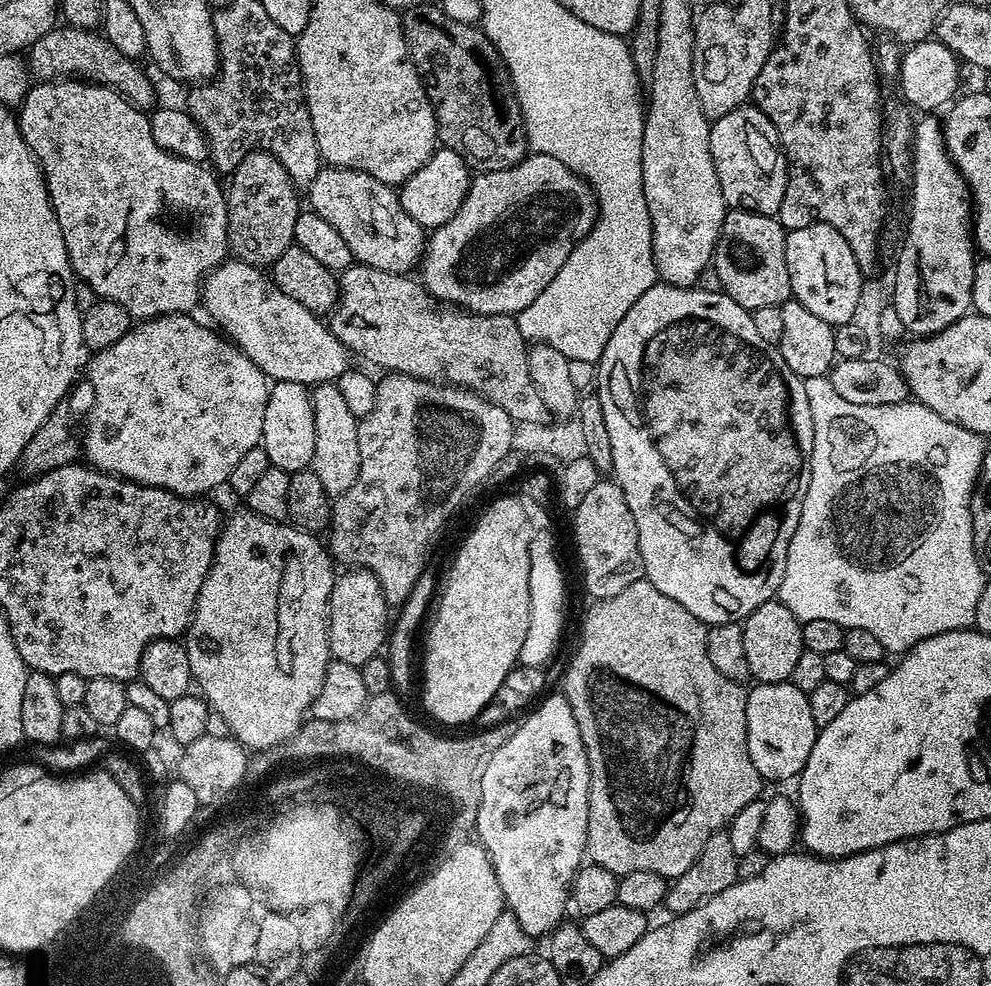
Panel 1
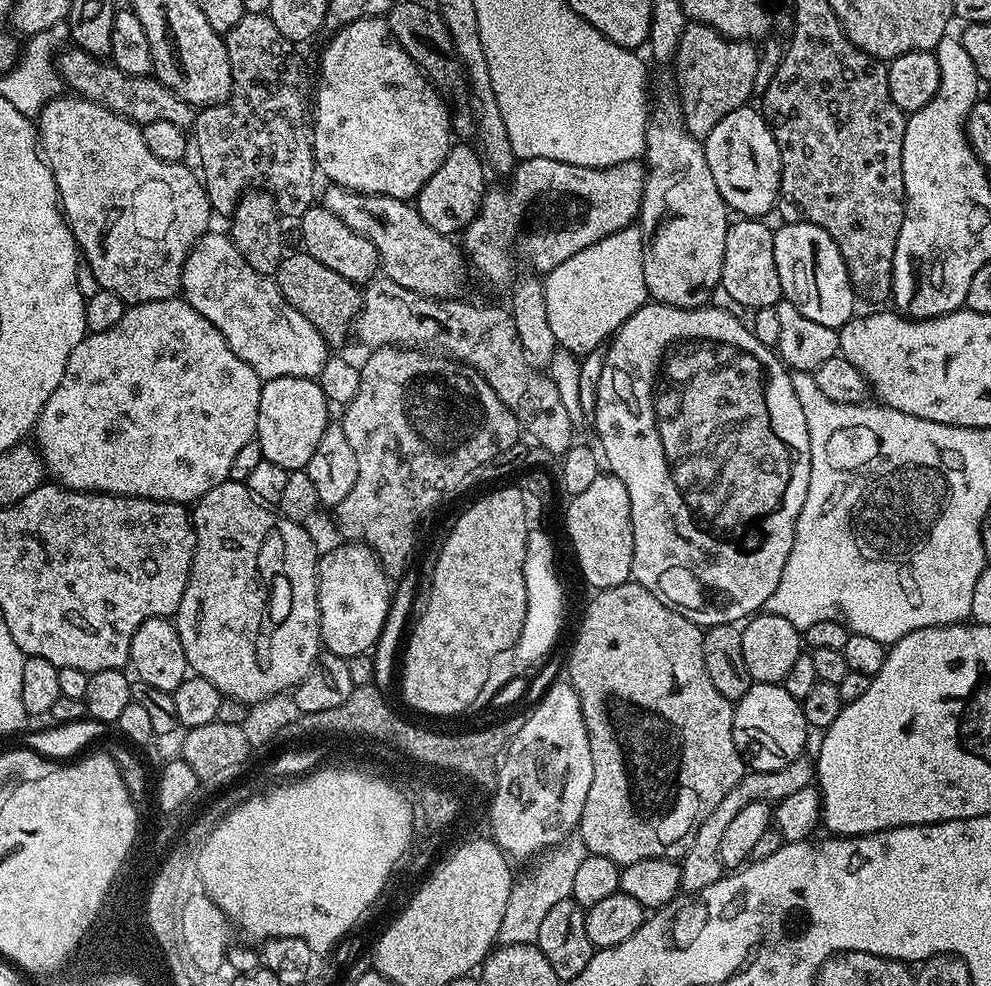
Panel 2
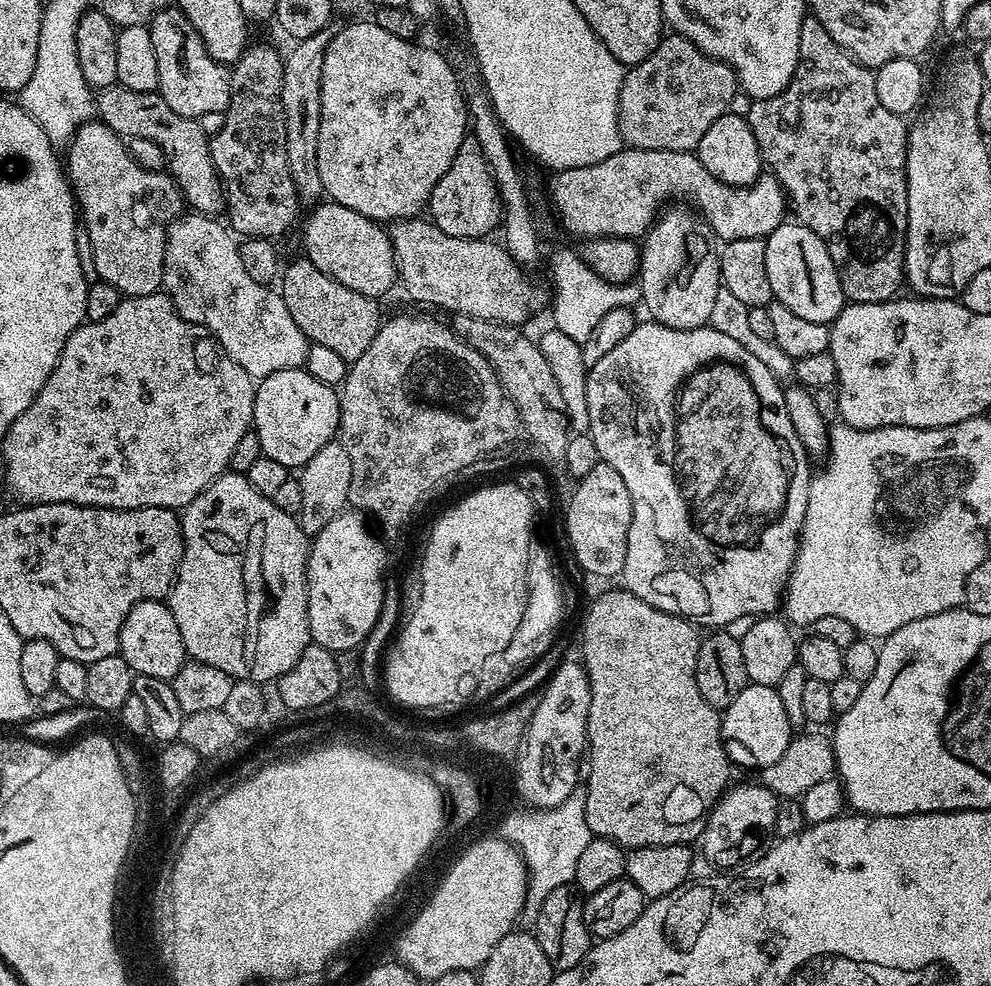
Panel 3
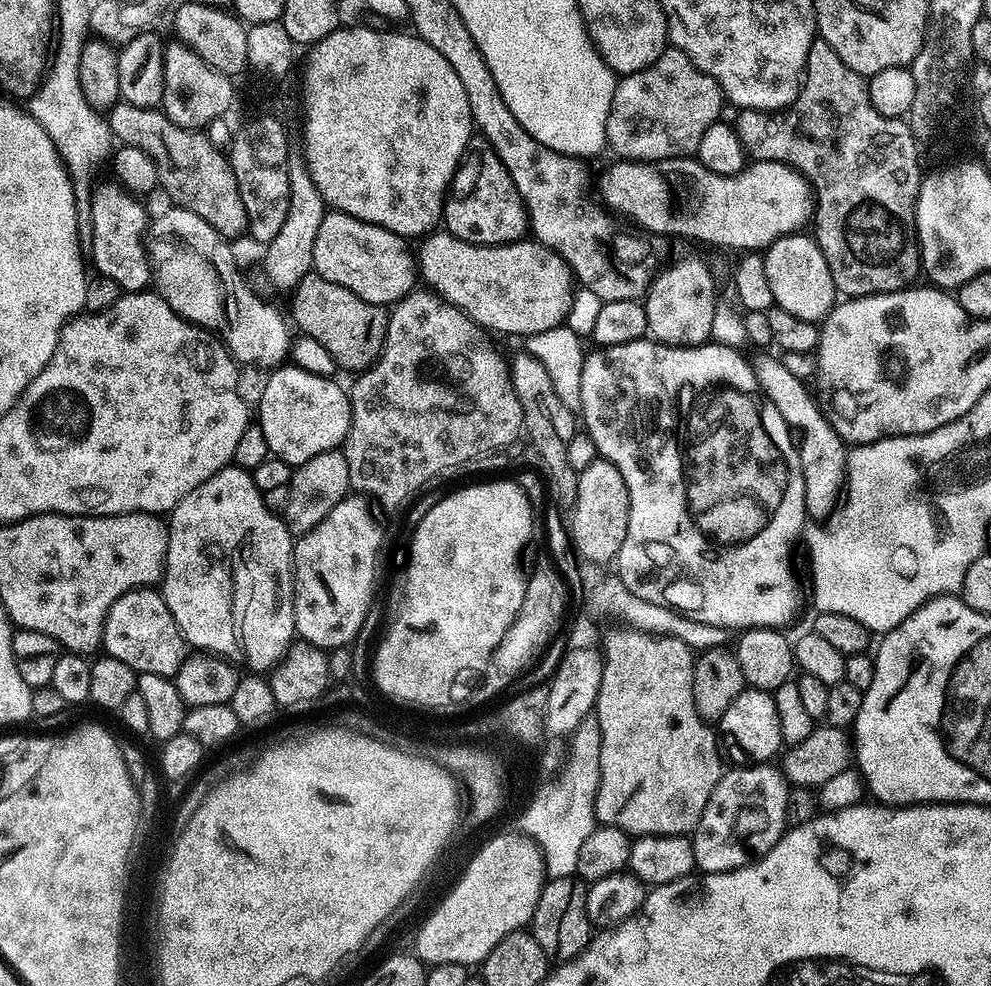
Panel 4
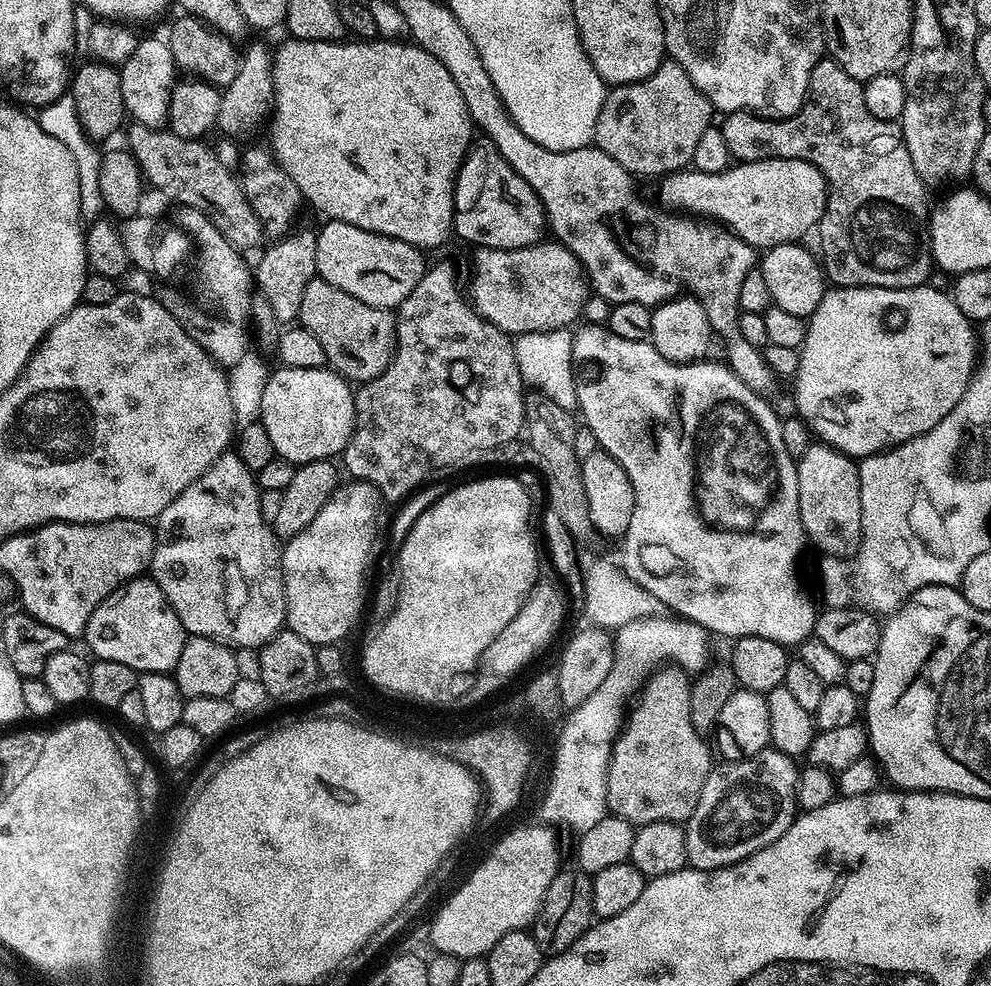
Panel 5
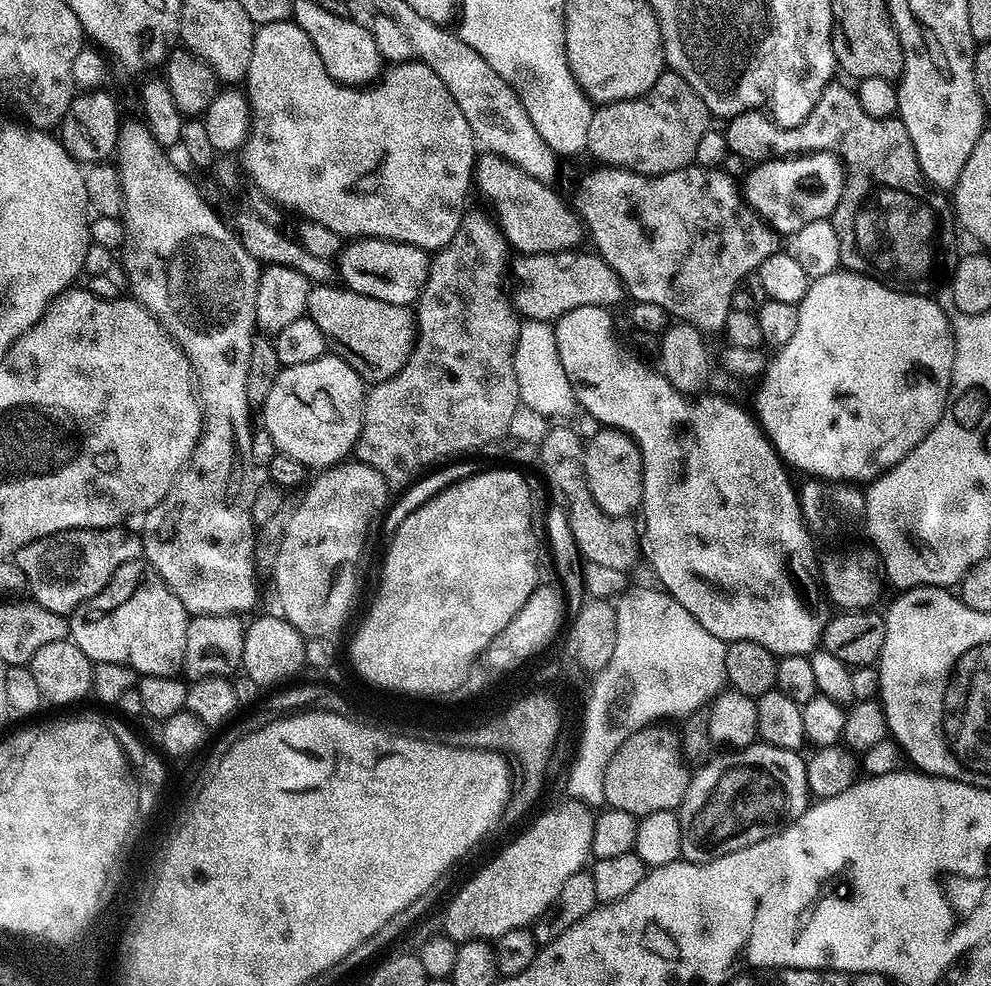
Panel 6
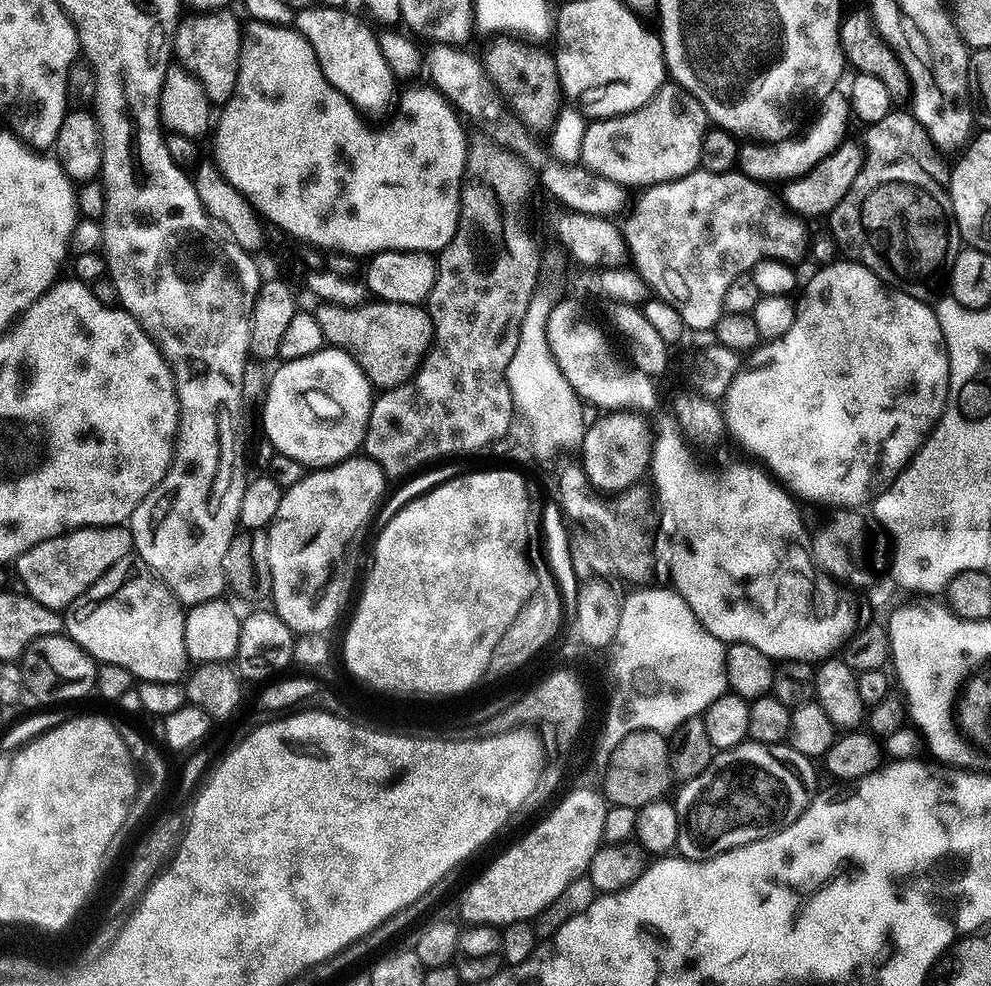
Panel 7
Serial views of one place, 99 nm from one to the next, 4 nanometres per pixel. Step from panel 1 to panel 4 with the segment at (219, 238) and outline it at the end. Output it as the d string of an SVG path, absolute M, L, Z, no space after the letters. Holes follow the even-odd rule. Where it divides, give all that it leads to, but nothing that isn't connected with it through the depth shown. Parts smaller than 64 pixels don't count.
M101 183L95 189L93 202L93 242L91 263L96 263L95 271L101 276L118 282L125 293L142 292L149 287L154 273L148 262L144 245L149 217L144 217L144 208L139 199L125 192L115 183Z

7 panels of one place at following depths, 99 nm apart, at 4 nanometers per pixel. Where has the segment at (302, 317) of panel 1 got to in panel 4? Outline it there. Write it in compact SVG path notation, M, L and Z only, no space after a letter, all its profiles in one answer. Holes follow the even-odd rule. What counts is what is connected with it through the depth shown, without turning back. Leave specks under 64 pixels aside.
M168 206L161 216L152 216L150 223L146 229L146 253L148 255L149 265L154 273L154 290L157 294L164 299L164 301L170 305L178 315L184 317L185 320L197 325L203 326L205 329L215 329L216 320L220 320L224 316L224 336L222 335L223 343L226 345L229 352L232 353L232 357L237 363L244 366L256 366L263 368L274 368L281 365L285 358L289 355L291 347L291 337L288 336L286 326L288 327L287 321L283 320L281 314L274 308L274 304L269 301L264 301L258 298L257 295L249 290L247 279L243 274L236 269L236 256L232 253L231 243L225 242L221 236L214 230L214 226L210 226L210 222L206 222L202 218L198 218L198 214L194 214L190 210L185 208L178 208L175 206Z

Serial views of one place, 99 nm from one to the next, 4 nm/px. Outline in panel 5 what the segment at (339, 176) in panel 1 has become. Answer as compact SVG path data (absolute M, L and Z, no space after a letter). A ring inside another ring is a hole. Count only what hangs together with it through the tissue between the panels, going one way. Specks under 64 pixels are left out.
M548 243L531 244L525 248L480 248L477 251L476 269L472 272L471 303L479 315L513 337L575 325L575 320L581 319L584 303L590 295L590 281L580 259L565 244Z

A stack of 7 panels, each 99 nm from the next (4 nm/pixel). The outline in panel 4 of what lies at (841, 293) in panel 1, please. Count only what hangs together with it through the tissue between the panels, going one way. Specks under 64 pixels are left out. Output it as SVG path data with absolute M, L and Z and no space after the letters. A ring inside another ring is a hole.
M793 234L783 236L763 253L766 262L766 279L774 294L774 305L777 308L795 314L797 318L806 318L813 322L823 321L832 311L838 300L834 278L830 278L830 266L811 235Z

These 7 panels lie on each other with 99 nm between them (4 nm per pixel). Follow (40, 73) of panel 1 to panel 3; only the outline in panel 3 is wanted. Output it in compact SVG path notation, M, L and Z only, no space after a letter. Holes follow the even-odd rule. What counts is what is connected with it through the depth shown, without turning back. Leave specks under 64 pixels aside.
M121 86L99 89L95 97L95 115L101 124L110 126L110 130L122 138L137 136L158 142L164 151L166 171L180 188L183 203L192 207L189 209L210 217L225 211L225 185L211 160L210 136L208 132L204 133L200 120L174 114L174 110L170 110L170 106L166 106L160 97L159 91L135 92Z

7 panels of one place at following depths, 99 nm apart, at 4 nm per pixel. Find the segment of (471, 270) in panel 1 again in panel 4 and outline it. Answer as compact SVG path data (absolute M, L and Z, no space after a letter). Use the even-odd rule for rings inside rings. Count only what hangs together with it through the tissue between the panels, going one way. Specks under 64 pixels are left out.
M682 156L654 162L617 159L615 163L605 170L604 177L600 180L603 203L621 217L641 224L645 233L657 232L660 236L700 239L702 243L713 244L716 248L766 250L775 240L799 233L803 229L800 227L807 220L809 223L814 216L814 193L808 179L791 164L780 164L776 160L749 163L733 176L719 176L706 170L706 166L702 166L699 160Z

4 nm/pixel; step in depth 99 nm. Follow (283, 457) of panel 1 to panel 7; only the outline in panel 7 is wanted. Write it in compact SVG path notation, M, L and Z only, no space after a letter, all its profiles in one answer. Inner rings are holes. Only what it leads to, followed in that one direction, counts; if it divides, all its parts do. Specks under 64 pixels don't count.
M325 346L306 358L285 360L277 372L271 373L268 389L262 401L264 436L276 452L286 454L309 469L328 468L357 455L361 451L374 399L374 386L364 371L356 365L354 358L341 348Z

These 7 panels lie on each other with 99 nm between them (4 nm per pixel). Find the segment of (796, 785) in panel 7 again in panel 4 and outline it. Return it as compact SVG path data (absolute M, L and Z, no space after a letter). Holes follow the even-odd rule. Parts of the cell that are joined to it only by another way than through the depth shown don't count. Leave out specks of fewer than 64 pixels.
M752 762L747 766L729 772L727 769L721 775L695 832L691 833L696 868L701 873L732 872L746 866L767 854L786 831L790 785L783 771L768 762Z

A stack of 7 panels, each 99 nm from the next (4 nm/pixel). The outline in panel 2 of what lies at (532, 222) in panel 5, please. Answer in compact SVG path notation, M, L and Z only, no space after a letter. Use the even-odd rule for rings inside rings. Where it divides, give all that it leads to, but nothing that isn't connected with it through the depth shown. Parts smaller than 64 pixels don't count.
M460 142L453 143L442 166L438 166L434 174L430 174L430 180L414 198L414 207L420 211L420 217L424 219L426 226L438 230L438 234L451 237L467 228L484 200L484 172L486 173L486 164L476 148L474 150L470 145Z

